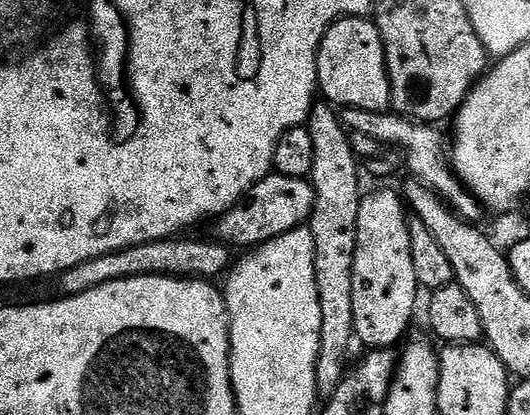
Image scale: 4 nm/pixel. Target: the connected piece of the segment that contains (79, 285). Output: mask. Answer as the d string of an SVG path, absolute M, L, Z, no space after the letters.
M210 238L211 240L183 239L154 240L148 244L123 248L119 252L109 252L106 256L98 256L92 260L81 262L58 277L60 293L63 296L76 296L78 292L93 288L105 280L136 274L198 274L203 278L216 278L215 276L221 275L220 277L222 277L228 271L229 265L232 263L231 255L233 255L232 249L228 245L215 238Z

